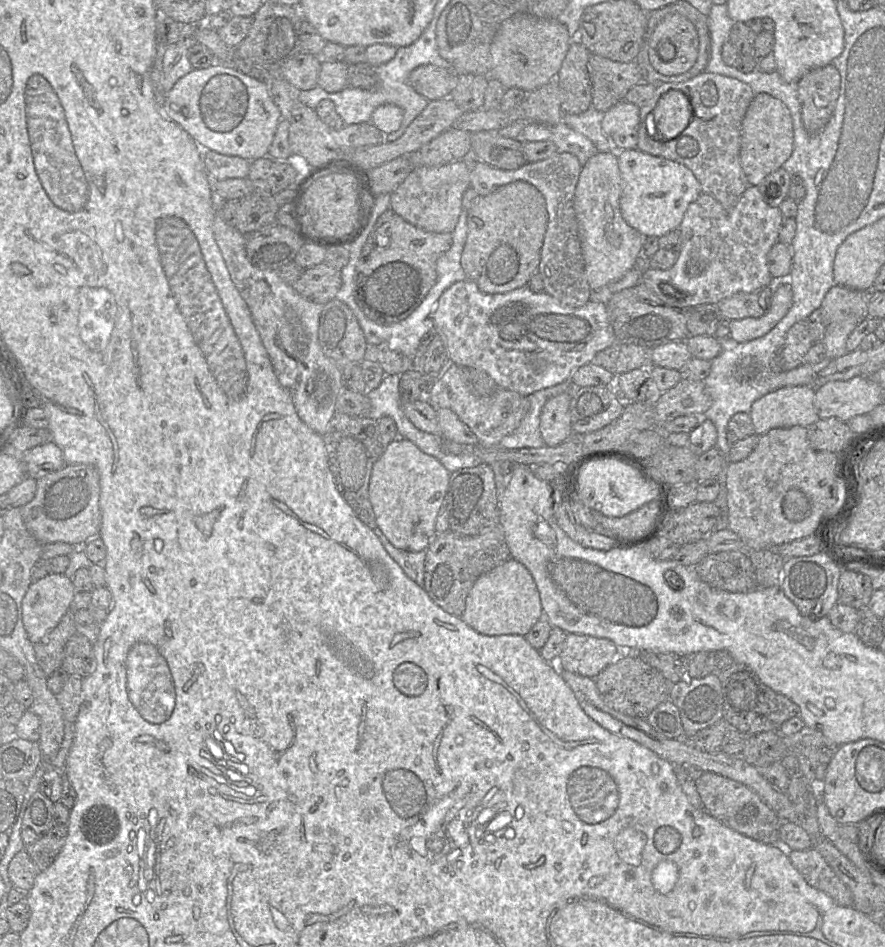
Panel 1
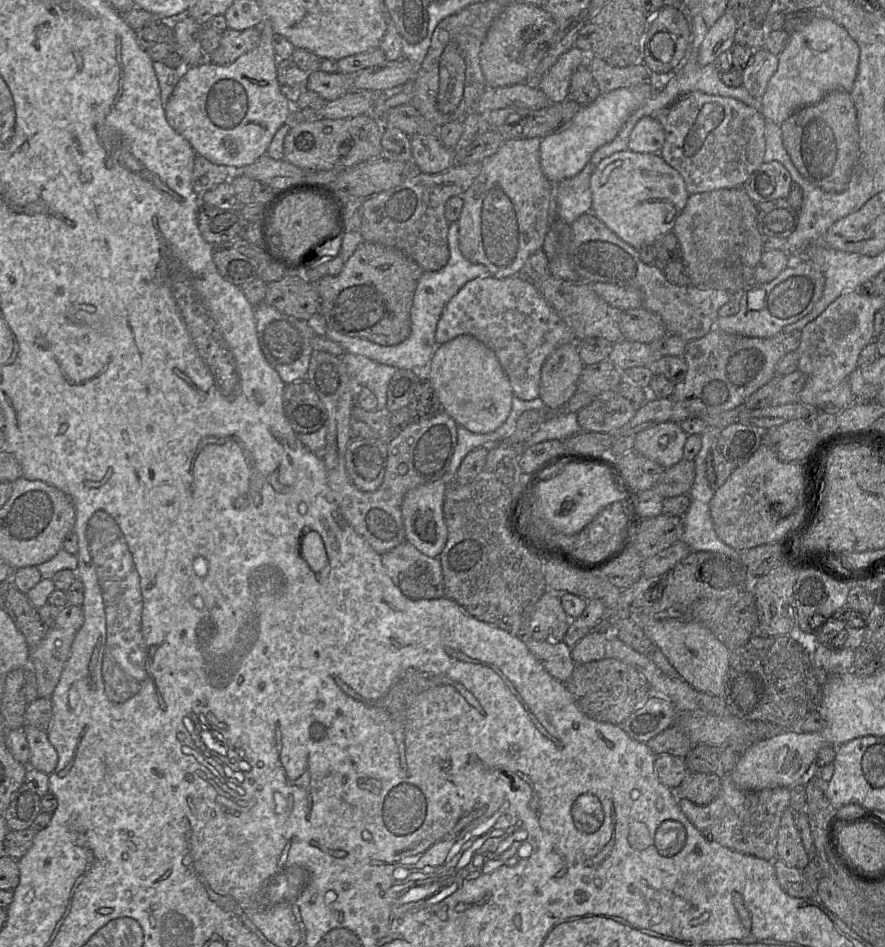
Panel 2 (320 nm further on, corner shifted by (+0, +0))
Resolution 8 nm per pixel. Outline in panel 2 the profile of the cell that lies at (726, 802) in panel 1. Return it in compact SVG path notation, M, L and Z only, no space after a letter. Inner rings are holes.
M688 773L674 792L678 798L706 805L717 797L720 788L721 774Z

